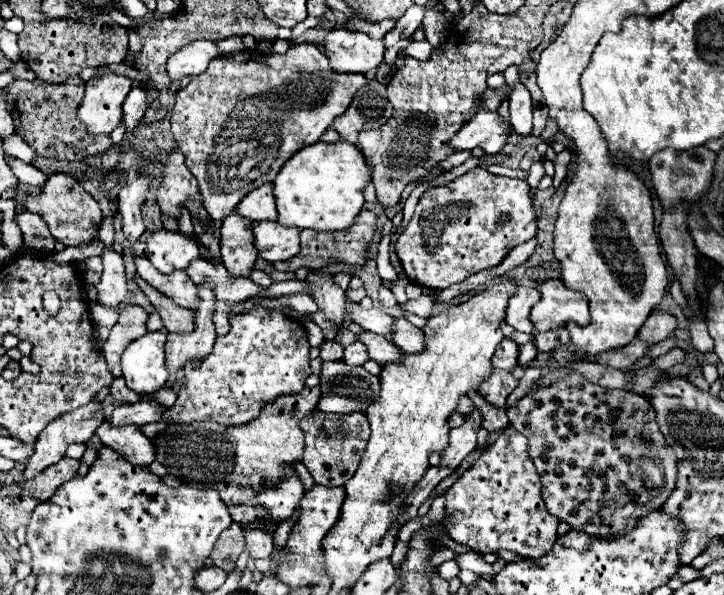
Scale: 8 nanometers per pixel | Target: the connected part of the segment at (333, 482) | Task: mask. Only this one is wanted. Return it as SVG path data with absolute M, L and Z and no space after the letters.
M315 410L301 420L301 430L305 434L303 464L307 466L315 484L323 486L343 486L355 474L371 436L365 412L325 414Z

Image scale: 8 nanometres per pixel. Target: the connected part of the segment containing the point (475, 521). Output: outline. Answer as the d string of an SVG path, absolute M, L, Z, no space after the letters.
M513 426L501 430L485 456L477 458L445 494L445 520L449 520L449 538L479 554L507 548L523 558L541 558L551 552L559 520L545 508L541 480L529 456L529 440L523 434Z

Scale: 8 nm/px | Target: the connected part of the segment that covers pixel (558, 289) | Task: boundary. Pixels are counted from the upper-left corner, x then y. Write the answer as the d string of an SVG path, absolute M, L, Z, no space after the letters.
M545 280L537 286L541 300L531 308L529 320L535 330L547 332L565 326L567 320L589 324L589 308L585 296L569 290L561 280Z

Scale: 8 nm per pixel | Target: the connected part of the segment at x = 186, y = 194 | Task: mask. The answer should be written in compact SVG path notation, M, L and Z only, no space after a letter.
M179 148L167 150L165 170L163 172L165 174L163 174L159 190L157 190L157 204L159 204L159 208L163 212L167 212L167 214L177 218L179 210L183 208L187 198L201 200L201 194L199 194L199 188L197 188L197 180L185 168Z

